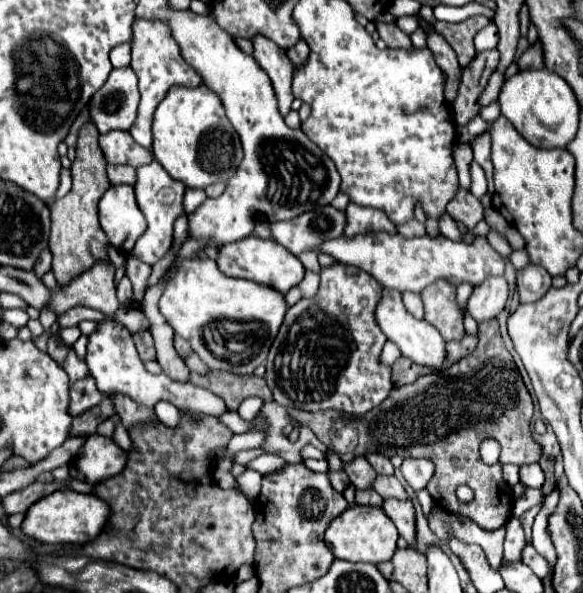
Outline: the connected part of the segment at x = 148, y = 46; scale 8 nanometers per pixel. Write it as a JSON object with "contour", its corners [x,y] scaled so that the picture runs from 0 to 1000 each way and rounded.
{"contour":[[[232,32],[228,35],[228,93],[225,93],[225,113],[232,116],[238,130],[238,153],[242,153],[242,174],[238,174],[238,194],[221,224],[235,241],[259,251],[259,204],[269,177],[286,160],[290,147],[297,143],[345,143],[345,126],[314,103],[307,89],[307,76],[300,66],[293,66],[293,56],[280,39],[252,35],[252,32]]]}

